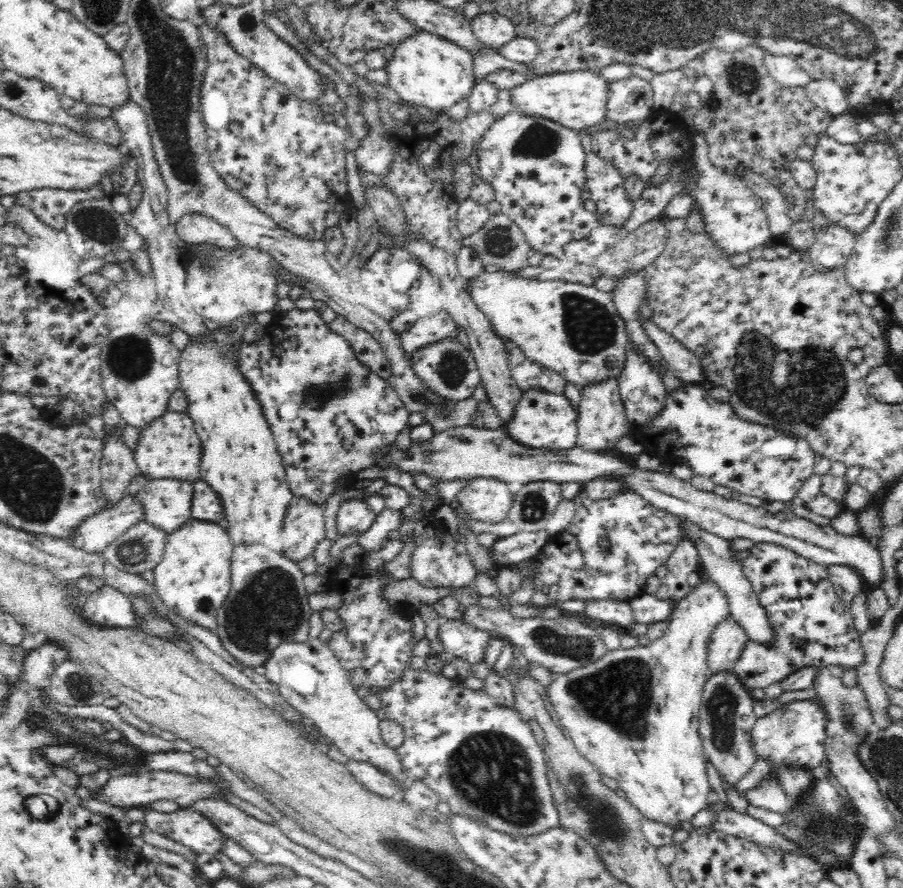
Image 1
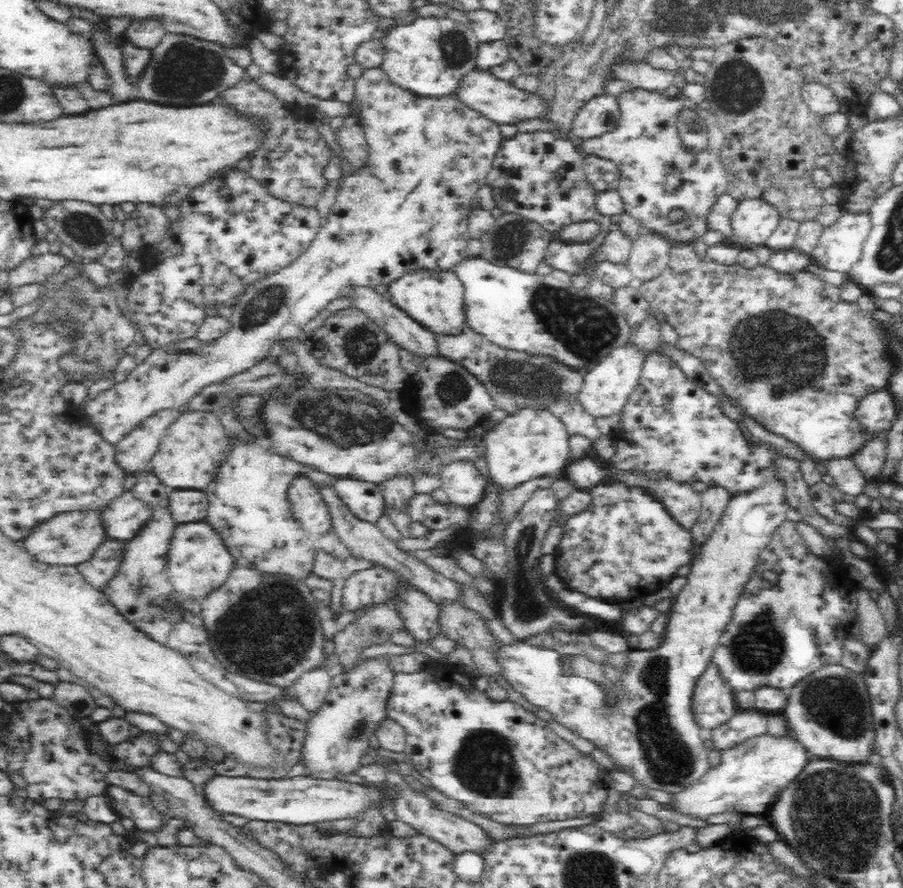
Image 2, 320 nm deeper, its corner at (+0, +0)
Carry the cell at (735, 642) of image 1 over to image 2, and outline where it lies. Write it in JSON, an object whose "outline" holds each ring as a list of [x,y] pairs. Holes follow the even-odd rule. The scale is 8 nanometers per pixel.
{"outline":[[[715,660],[708,664],[708,668],[698,679],[693,699],[693,711],[696,722],[700,727],[717,727],[732,716],[731,701],[735,695],[730,692],[728,681],[724,678],[719,664]]]}

